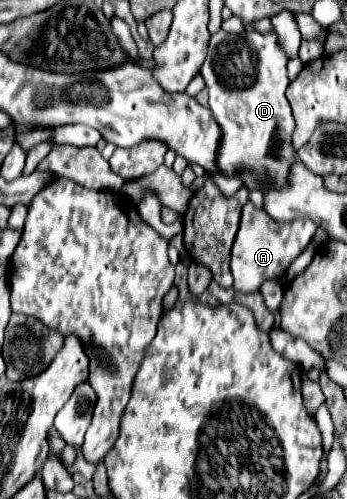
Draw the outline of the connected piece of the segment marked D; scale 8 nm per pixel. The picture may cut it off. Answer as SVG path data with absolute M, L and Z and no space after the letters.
M254 28L244 30L242 34L228 34L224 30L212 34L208 56L202 64L202 76L208 86L210 94L210 110L214 120L220 126L222 140L218 146L216 164L224 172L226 178L240 178L248 190L280 190L288 186L288 174L292 164L298 160L296 150L292 146L292 132L296 128L292 108L284 96L290 80L286 76L286 62L288 56L280 50L276 32L260 34Z

